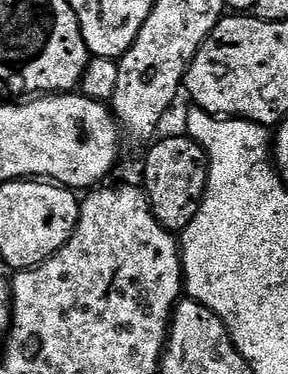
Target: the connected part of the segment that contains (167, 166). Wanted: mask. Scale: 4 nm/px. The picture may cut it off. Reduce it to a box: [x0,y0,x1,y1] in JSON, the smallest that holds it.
[142,136,208,232]

